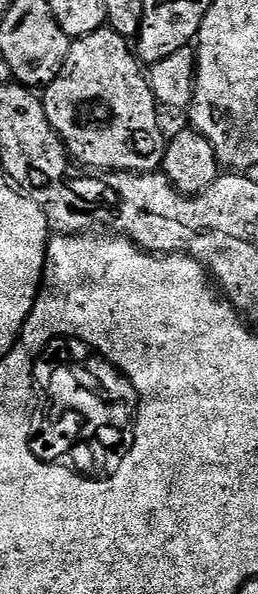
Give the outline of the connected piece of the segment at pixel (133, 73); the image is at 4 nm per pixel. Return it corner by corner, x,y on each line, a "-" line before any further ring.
102,29
70,42
59,77
43,91
47,119
66,152
85,167
110,171
156,172
165,161
166,136
158,123
159,107
149,89
149,81
130,40

